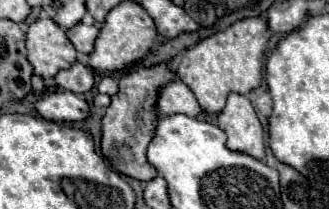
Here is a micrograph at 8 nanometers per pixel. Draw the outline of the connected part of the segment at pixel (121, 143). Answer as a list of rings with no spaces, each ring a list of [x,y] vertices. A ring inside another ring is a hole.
[[[161,62],[157,66],[139,66],[133,64],[127,74],[121,76],[119,80],[119,92],[111,98],[111,106],[107,108],[107,114],[103,116],[103,140],[101,140],[101,150],[109,158],[115,170],[121,174],[127,174],[137,180],[153,180],[157,176],[157,170],[147,162],[145,152],[147,144],[155,136],[155,126],[157,126],[157,110],[155,102],[159,98],[159,90],[175,78],[175,72],[167,62]],[[145,108],[145,114],[143,114]]]

